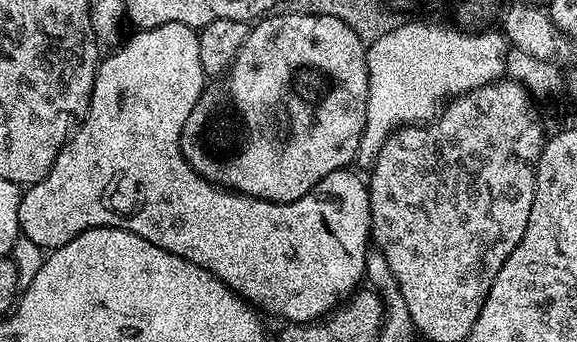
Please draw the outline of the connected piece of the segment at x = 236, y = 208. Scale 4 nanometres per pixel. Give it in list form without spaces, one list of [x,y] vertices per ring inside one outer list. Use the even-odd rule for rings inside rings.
[[[169,23],[159,27],[138,29],[133,33],[135,35],[130,40],[127,38],[121,46],[114,49],[119,49],[119,51],[112,52],[107,59],[105,56],[99,62],[86,118],[82,120],[78,130],[62,147],[62,152],[56,157],[48,177],[44,177],[38,183],[29,184],[22,191],[22,200],[18,210],[18,225],[21,234],[34,241],[40,248],[53,249],[62,247],[65,243],[73,243],[77,235],[84,233],[90,227],[124,229],[136,233],[136,237],[144,237],[144,241],[152,241],[152,245],[160,245],[160,249],[164,249],[168,253],[192,261],[192,265],[196,265],[200,269],[208,269],[217,279],[224,281],[224,285],[228,285],[228,289],[235,291],[241,299],[245,299],[247,303],[267,316],[269,316],[268,314],[283,315],[283,320],[292,323],[312,323],[329,315],[335,307],[339,306],[340,301],[359,290],[365,276],[365,255],[370,239],[370,188],[367,180],[363,176],[361,179],[354,169],[343,169],[336,173],[328,173],[328,177],[324,177],[307,195],[296,201],[273,203],[219,187],[218,184],[210,183],[204,177],[200,177],[200,173],[196,173],[192,169],[192,165],[188,165],[182,152],[184,121],[188,121],[188,113],[192,113],[192,109],[199,106],[201,99],[198,98],[202,95],[202,86],[208,83],[208,77],[200,65],[198,31],[183,23]]]

